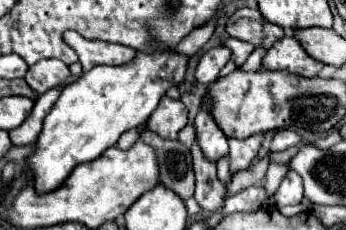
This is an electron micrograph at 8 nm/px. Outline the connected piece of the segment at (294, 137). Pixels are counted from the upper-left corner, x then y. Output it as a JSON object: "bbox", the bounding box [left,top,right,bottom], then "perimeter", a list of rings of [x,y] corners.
{"bbox":[271,127,301,151],"perimeter":[[[291,127],[277,129],[275,135],[273,135],[273,141],[271,141],[271,151],[283,151],[291,145],[297,145],[299,141],[301,141],[301,137],[295,129],[291,129]]]}

